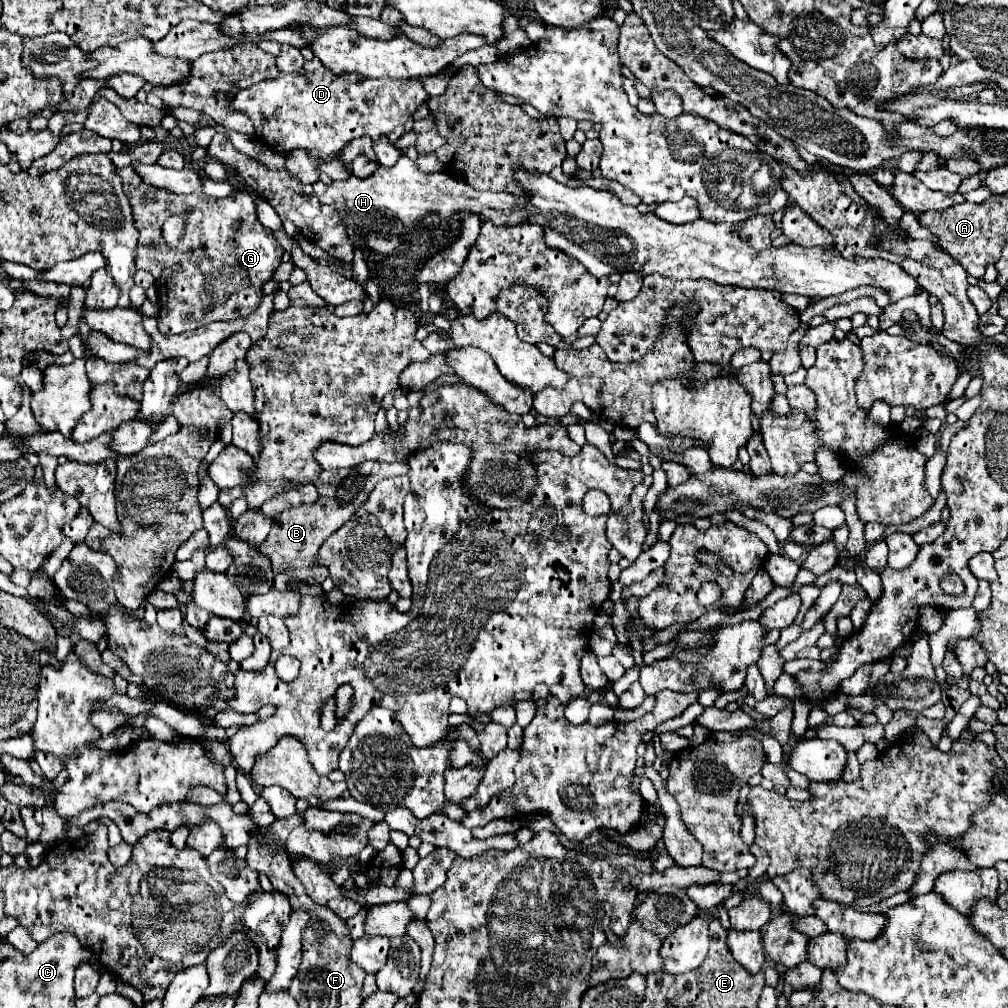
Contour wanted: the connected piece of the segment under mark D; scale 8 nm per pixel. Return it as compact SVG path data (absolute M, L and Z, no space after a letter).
M314 57L312 61L304 61L302 69L296 73L278 75L278 79L266 79L250 89L238 91L238 95L234 95L230 101L230 107L234 107L234 111L246 113L256 127L256 137L276 153L290 153L292 149L300 147L306 149L310 157L332 161L334 155L338 155L350 139L368 135L376 143L379 164L390 167L402 153L388 141L386 133L398 125L404 125L414 115L416 107L428 97L430 95L424 91L422 81L418 79L362 79L362 75L334 75L330 69L318 63L318 57Z

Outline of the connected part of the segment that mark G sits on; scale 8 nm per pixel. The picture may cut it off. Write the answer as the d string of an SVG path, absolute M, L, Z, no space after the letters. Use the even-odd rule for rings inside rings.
M132 167L116 169L122 177L122 185L126 191L126 197L130 197L130 205L134 209L134 225L138 227L138 247L136 247L136 269L150 271L156 289L158 289L158 305L160 305L160 319L158 329L164 335L178 335L186 333L198 327L204 327L212 321L230 321L232 317L246 317L252 311L252 305L258 301L258 295L262 293L262 285L272 279L274 267L280 265L280 257L284 249L280 243L270 235L266 227L258 223L256 211L254 211L254 195L248 195L250 191L238 189L228 197L206 197L202 193L198 195L176 195L166 189L148 187L142 183L142 179L136 175ZM182 215L186 219L184 235L180 239L178 247L168 247L162 237L162 223L172 217Z

